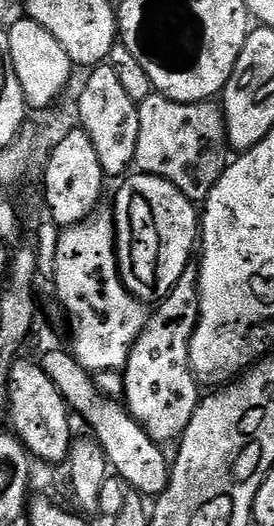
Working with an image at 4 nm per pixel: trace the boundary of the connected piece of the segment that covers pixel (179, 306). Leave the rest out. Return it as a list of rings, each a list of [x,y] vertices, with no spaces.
[[[187,270],[176,287],[155,307],[158,309],[147,319],[146,327],[130,348],[130,357],[122,372],[122,391],[126,411],[152,439],[159,442],[177,441],[181,437],[186,431],[188,422],[192,422],[192,414],[200,399],[200,385],[194,379],[194,373],[190,371],[190,335],[197,319],[197,295],[198,273]]]

